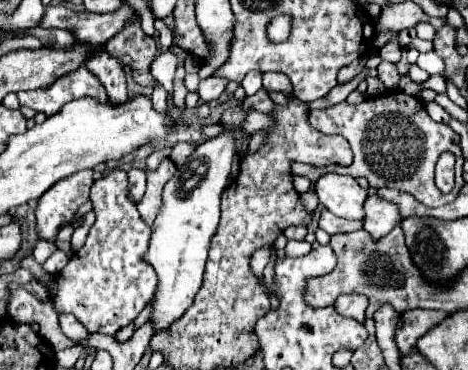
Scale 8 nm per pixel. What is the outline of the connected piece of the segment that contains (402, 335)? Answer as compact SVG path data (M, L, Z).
M407 310L401 316L401 322L397 326L397 348L401 354L411 354L417 350L417 340L427 334L431 328L435 328L439 322L443 322L449 314L441 310Z

